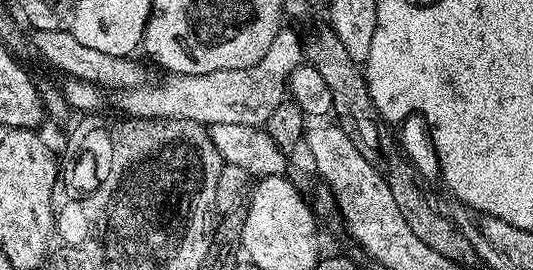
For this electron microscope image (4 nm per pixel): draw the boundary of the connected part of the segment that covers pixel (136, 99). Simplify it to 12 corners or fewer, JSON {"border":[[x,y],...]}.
{"border":[[296,30],[278,31],[247,69],[133,89],[135,119],[264,128],[303,63]]}

